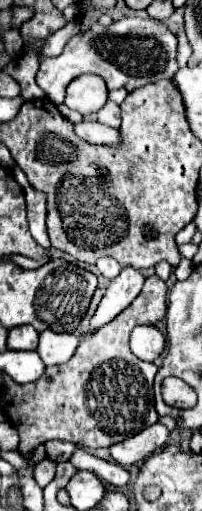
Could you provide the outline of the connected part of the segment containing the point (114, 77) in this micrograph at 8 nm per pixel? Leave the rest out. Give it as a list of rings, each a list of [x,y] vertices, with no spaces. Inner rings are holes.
[[[123,18],[119,22],[113,22],[109,28],[101,26],[101,24],[93,24],[91,28],[85,30],[85,34],[77,34],[69,40],[69,44],[65,46],[63,54],[57,58],[39,58],[41,66],[37,72],[37,84],[39,88],[49,96],[49,100],[53,104],[61,104],[65,98],[65,88],[67,84],[81,76],[81,74],[97,74],[107,82],[109,90],[117,90],[117,88],[125,88],[125,90],[135,90],[141,88],[145,84],[153,84],[159,80],[171,80],[173,74],[177,72],[177,62],[173,60],[177,54],[177,36],[173,32],[169,32],[169,28],[159,22],[159,20],[143,20],[143,18]]]

